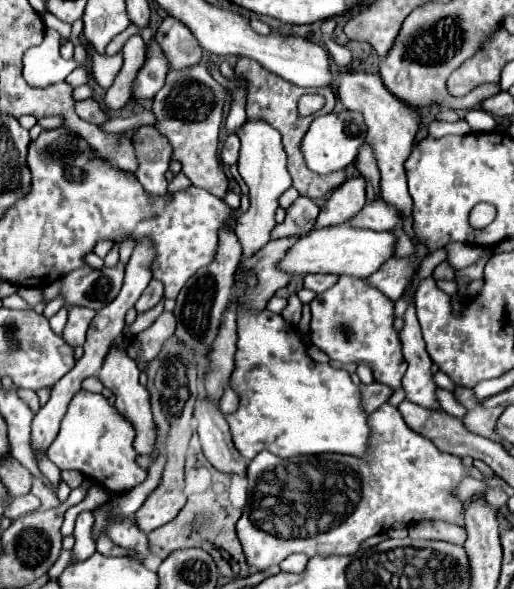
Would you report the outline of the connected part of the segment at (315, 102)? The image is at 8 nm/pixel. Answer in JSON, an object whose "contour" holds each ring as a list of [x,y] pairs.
{"contour":[[[304,94],[304,96],[298,100],[298,114],[300,114],[300,116],[316,114],[322,106],[324,106],[324,98],[322,98],[320,94]]]}

